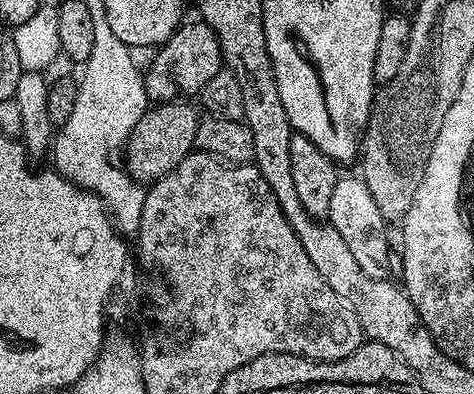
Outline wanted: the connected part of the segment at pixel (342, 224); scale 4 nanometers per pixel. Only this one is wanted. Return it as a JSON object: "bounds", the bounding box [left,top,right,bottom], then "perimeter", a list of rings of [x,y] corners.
{"bounds":[328,175,390,280],"perimeter":[[[361,175],[354,177],[339,176],[332,191],[332,207],[328,218],[329,225],[344,238],[344,244],[352,250],[356,263],[360,263],[360,271],[372,279],[387,280],[390,274],[390,241],[386,238],[388,223],[380,215],[380,207],[376,207],[376,199],[372,199],[372,191],[368,191],[368,183],[364,183]]]}

